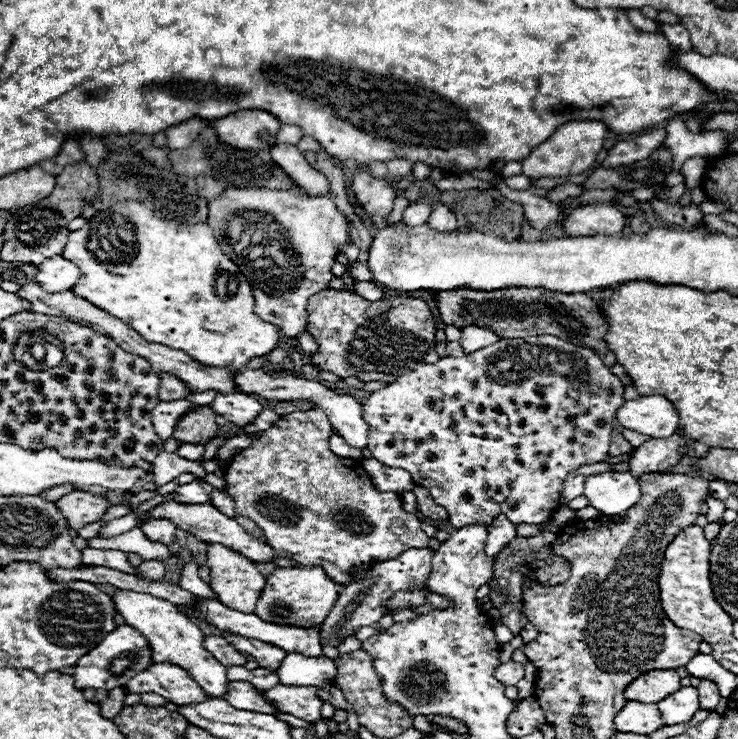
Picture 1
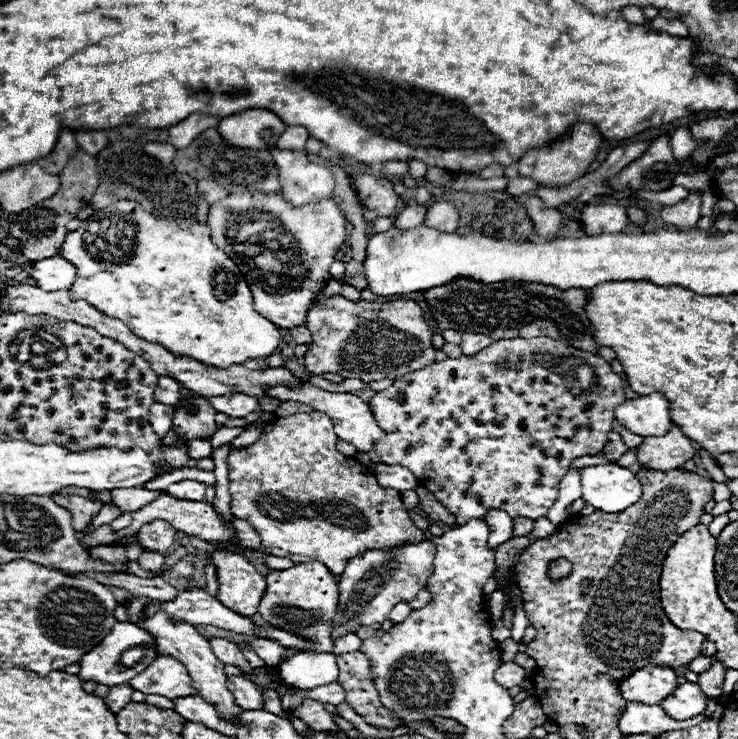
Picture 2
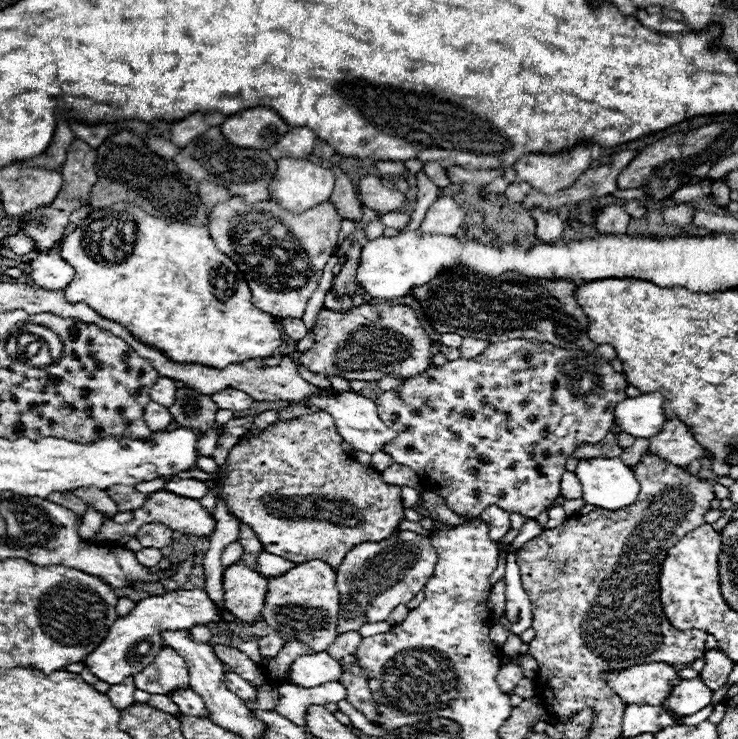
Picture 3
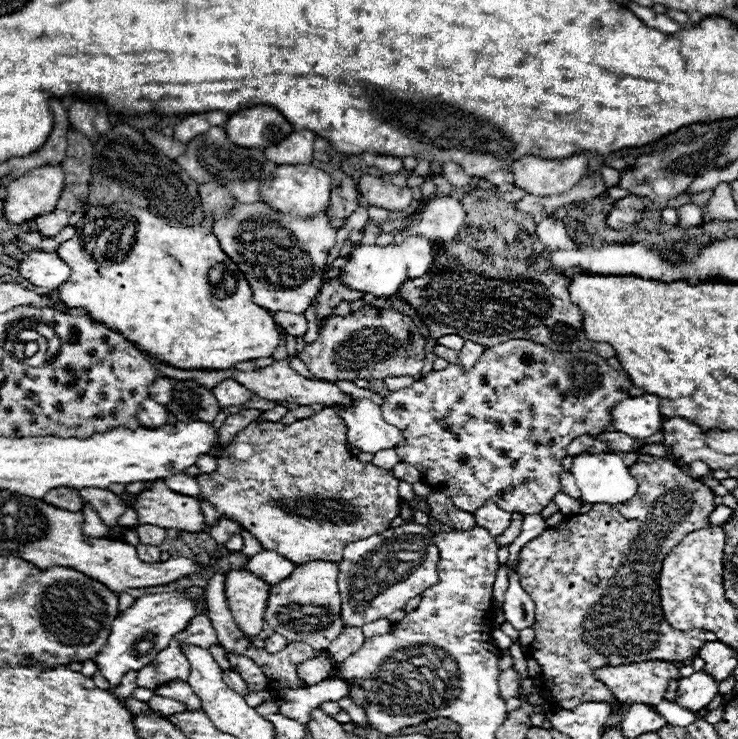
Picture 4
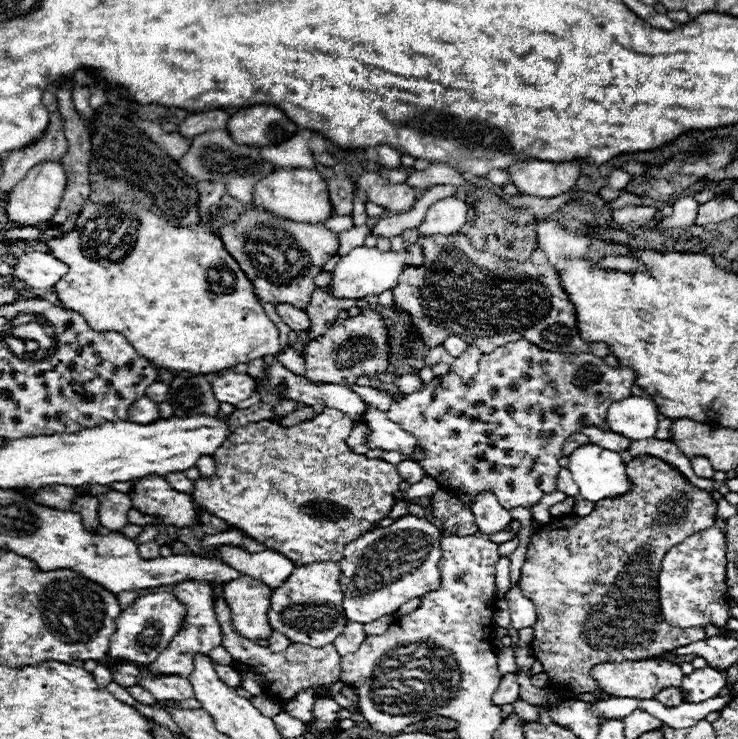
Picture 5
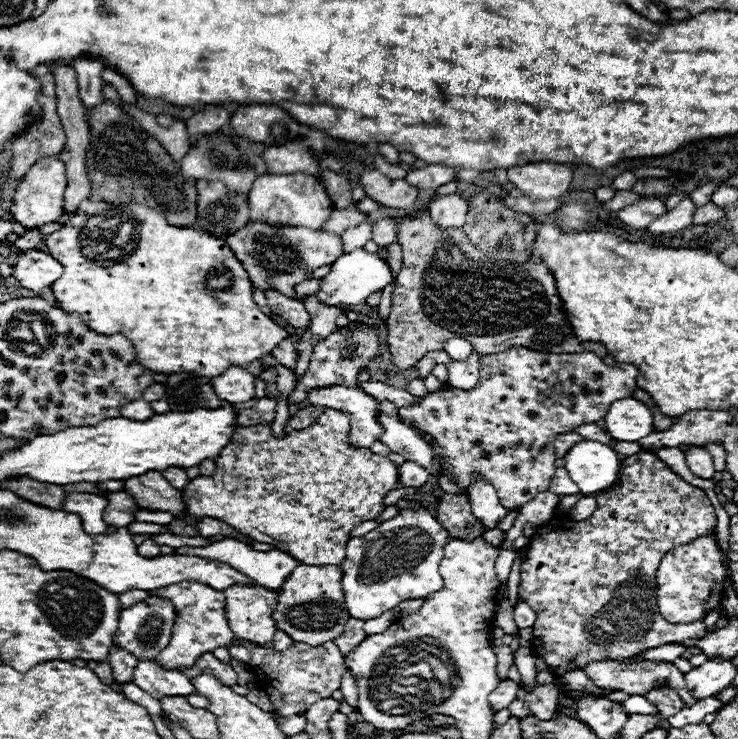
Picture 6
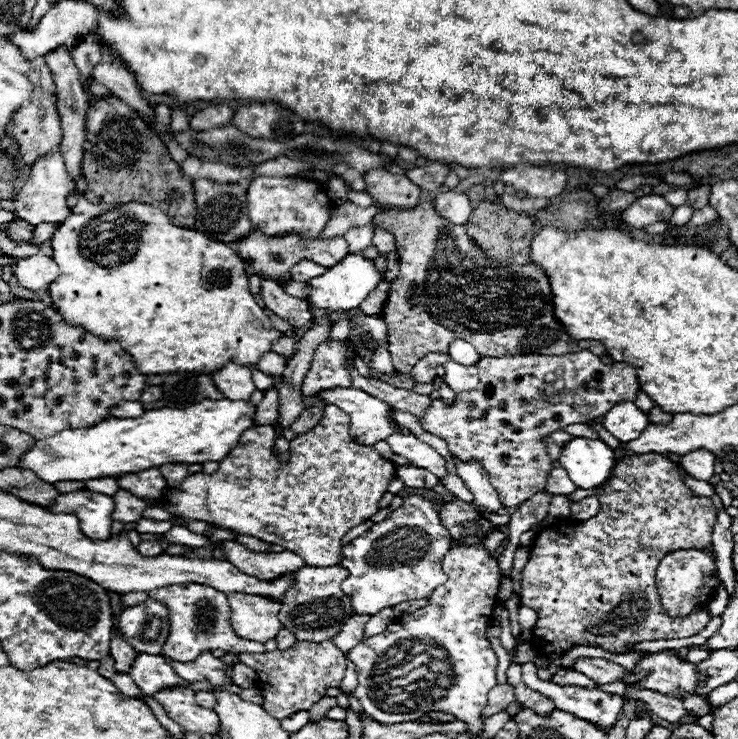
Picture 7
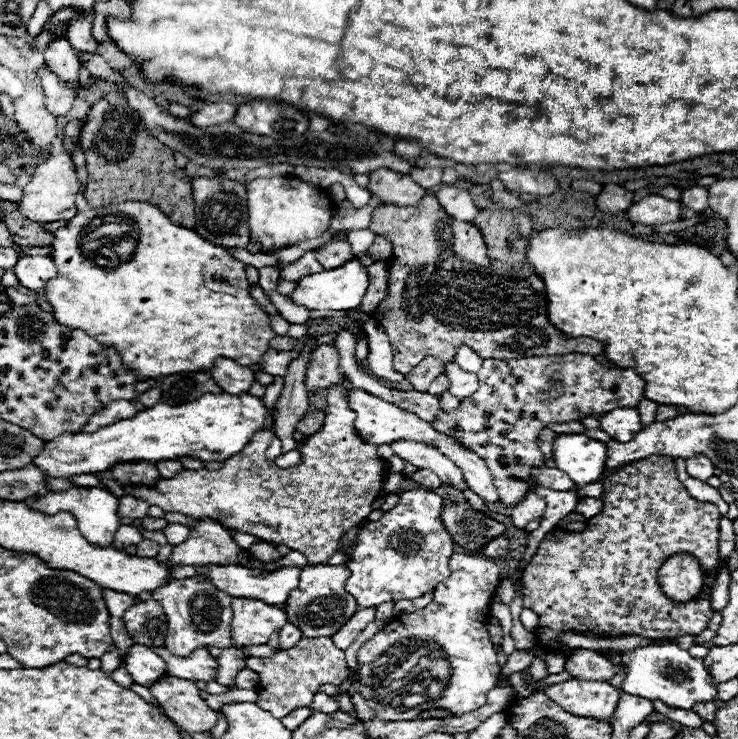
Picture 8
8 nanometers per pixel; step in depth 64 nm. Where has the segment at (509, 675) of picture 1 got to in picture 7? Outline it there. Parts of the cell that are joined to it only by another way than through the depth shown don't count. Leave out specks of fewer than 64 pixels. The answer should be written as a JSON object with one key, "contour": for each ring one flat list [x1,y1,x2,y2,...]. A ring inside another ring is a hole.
{"contour":[[508,682,498,684,496,688,490,690,490,694,488,694,488,706,484,708,482,716,488,718,488,716,492,716,492,714,496,714,500,710,506,710,506,706,510,702,514,702,514,686,508,684]]}

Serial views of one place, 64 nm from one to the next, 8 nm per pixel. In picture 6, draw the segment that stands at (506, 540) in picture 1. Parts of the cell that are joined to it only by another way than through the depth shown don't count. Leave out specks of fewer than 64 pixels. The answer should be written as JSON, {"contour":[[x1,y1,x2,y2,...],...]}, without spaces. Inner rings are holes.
{"contour":[[478,478,470,490,468,500,472,504,472,514,484,524,486,530,492,530,498,526,498,522,508,514,508,510,500,504,496,490,486,484,482,478]]}

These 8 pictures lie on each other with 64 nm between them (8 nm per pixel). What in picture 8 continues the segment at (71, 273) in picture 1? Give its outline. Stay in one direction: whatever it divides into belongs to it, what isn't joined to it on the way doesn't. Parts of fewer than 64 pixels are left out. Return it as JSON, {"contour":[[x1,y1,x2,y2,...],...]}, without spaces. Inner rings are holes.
{"contour":[[20,256,12,270,28,290,46,288,46,282,58,276,56,264,50,256]]}

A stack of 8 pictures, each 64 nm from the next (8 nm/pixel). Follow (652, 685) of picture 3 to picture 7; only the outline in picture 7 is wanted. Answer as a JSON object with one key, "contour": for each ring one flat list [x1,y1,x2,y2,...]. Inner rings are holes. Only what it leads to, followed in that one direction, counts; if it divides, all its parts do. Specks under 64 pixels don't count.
{"contour":[[578,658,572,670,586,674,596,684,612,684,612,682,624,682,626,686,632,686,640,680,644,680,644,672,636,670,624,670,620,664,614,664,604,658],[688,694,688,696,684,698,684,708,686,708,686,710,694,710,694,712,706,710,706,708,708,708,708,700,704,700,704,698,700,698,700,696]]}

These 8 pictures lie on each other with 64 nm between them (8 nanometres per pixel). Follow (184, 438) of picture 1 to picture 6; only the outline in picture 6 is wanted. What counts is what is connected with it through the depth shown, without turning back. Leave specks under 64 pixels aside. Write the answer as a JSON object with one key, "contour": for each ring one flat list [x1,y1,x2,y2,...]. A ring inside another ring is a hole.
{"contour":[[190,372,170,374,166,386,166,400,174,412,190,412,194,408,220,408,224,402,214,394,210,378,194,376]]}

